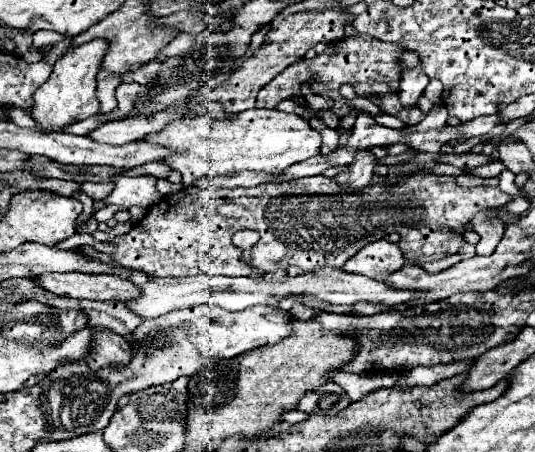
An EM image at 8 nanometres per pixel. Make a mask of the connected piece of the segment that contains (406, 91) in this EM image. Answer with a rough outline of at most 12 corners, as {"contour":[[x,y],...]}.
{"contour":[[422,64],[404,70],[400,100],[410,108],[422,96],[428,76]]}

